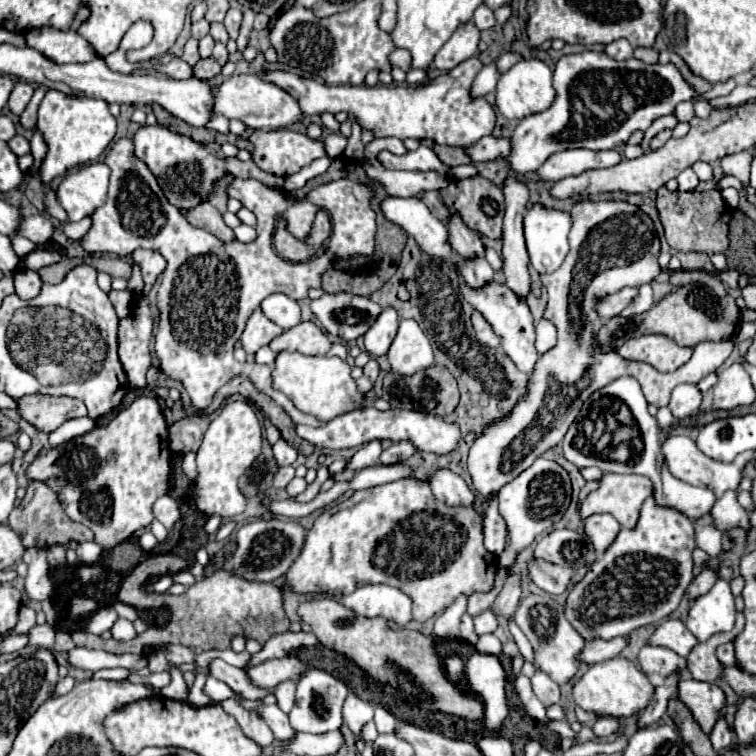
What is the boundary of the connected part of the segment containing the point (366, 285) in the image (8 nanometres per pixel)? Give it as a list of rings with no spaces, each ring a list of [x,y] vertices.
[[[376,192],[374,198],[372,198],[372,210],[376,212],[376,220],[378,220],[378,234],[376,234],[376,250],[372,256],[350,256],[348,260],[332,260],[328,272],[324,272],[322,276],[322,290],[324,292],[340,292],[340,290],[346,290],[350,294],[360,294],[360,296],[370,296],[372,292],[376,292],[378,288],[382,288],[396,272],[398,264],[400,264],[400,254],[402,254],[402,248],[406,244],[406,238],[408,234],[392,224],[390,220],[384,218],[382,210],[378,208],[380,206],[380,200],[384,200],[388,194],[384,192]]]

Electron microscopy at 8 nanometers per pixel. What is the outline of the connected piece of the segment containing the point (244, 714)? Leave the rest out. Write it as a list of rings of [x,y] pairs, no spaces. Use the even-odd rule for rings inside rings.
[[[234,700],[222,702],[222,708],[238,720],[238,724],[240,724],[242,730],[244,730],[244,734],[246,734],[248,738],[252,738],[258,746],[264,748],[264,746],[268,746],[268,744],[274,740],[272,730],[270,730],[270,728],[264,724],[264,720],[258,718],[254,712],[244,710],[244,708],[242,708],[240,704],[236,704]]]

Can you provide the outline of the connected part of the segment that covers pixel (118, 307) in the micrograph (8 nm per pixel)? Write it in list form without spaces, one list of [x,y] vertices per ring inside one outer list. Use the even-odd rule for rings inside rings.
[[[110,290],[110,292],[108,292],[108,298],[110,298],[110,302],[112,302],[112,306],[114,306],[116,314],[118,314],[118,318],[124,318],[124,316],[128,316],[128,314],[132,312],[134,298],[132,298],[130,292],[126,292],[126,290],[124,290],[124,292]]]

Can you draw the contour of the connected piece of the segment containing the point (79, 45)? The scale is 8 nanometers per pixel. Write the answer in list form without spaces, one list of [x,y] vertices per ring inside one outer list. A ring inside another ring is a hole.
[[[36,28],[24,34],[24,38],[28,48],[36,48],[56,64],[84,64],[96,58],[94,48],[80,34],[76,34],[74,28],[68,32],[54,28]]]

